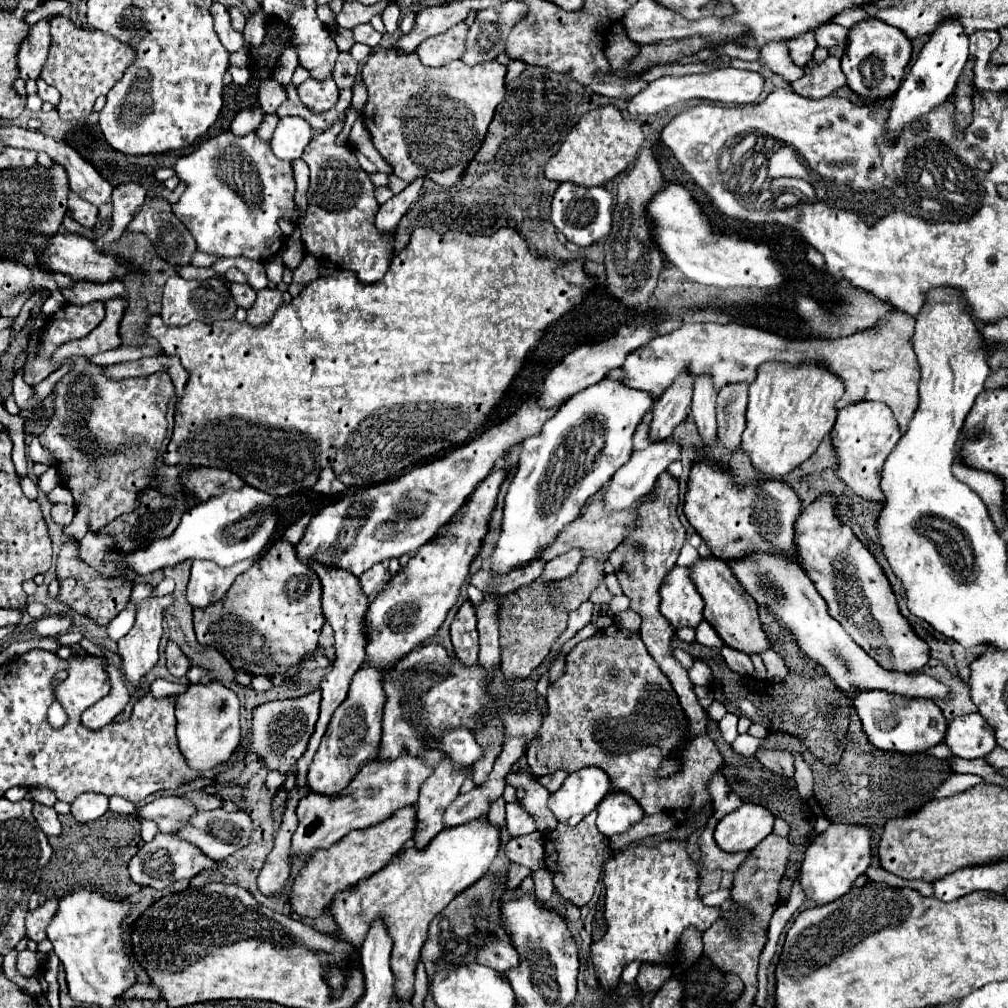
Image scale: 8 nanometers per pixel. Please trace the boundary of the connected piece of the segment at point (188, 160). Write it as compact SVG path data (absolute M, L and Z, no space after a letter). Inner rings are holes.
M227 131L203 141L199 149L181 157L175 165L175 173L187 183L187 189L173 205L173 213L193 235L197 251L215 257L247 257L255 261L265 261L279 253L283 247L283 233L277 221L293 211L295 179L291 163L277 159L269 143L261 141L255 133L235 137ZM225 147L247 149L245 177L239 173L233 175L233 163L221 159Z

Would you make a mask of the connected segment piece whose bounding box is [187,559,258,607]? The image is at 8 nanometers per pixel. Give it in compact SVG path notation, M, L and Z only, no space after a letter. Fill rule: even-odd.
M247 559L237 563L237 567L219 567L213 561L193 561L191 579L187 585L187 601L193 607L207 607L219 601L235 581L235 575L247 571L257 561Z

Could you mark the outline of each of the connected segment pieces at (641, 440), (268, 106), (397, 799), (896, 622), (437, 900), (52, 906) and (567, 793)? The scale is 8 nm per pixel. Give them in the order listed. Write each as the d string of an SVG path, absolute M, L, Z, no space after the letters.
M641 423L637 427L634 436L633 436L633 449L634 450L643 450L651 445L651 442L648 438L649 426L645 423Z
M263 79L259 83L258 98L265 113L275 113L285 101L285 89L275 79Z
M401 755L393 763L381 763L379 759L369 761L361 767L361 771L351 779L347 789L341 795L319 795L309 793L297 805L297 831L291 839L291 857L301 857L305 853L315 853L319 849L329 849L339 839L343 839L353 829L365 829L375 825L395 813L397 809L417 803L421 783L431 775L419 759L409 755Z
M823 493L801 511L795 521L795 547L801 567L825 599L829 613L881 667L913 673L927 665L927 643L913 633L907 619L899 613L893 589L877 559L857 539L853 529L837 517L837 497Z
M477 819L457 827L445 827L429 841L429 847L421 851L411 847L399 853L387 867L333 897L329 913L339 927L337 939L349 943L353 947L353 953L359 955L371 923L375 919L383 919L387 933L393 939L393 989L401 1001L409 1001L415 991L415 967L419 963L421 947L427 939L431 919L441 913L441 909L445 909L457 893L473 885L489 871L499 845L501 829L489 821Z
M51 897L43 905L39 905L35 911L29 913L29 919L27 919L27 937L29 939L33 939L37 943L47 939L47 927L53 921L53 917L57 915L59 901L61 901L61 897Z
M583 767L571 773L561 789L551 795L549 807L557 821L577 825L585 815L589 815L605 795L613 793L613 783L601 767Z

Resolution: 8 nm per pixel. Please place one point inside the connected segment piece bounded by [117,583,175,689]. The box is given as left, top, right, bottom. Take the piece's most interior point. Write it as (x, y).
(138, 649)

